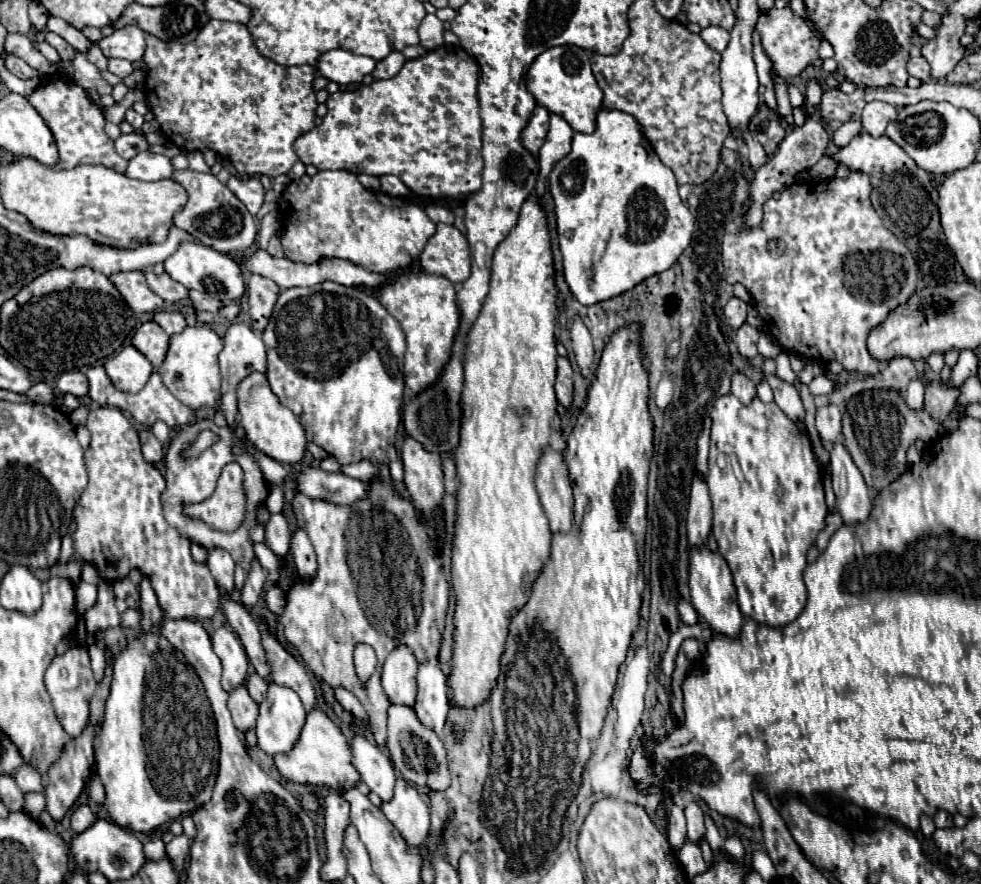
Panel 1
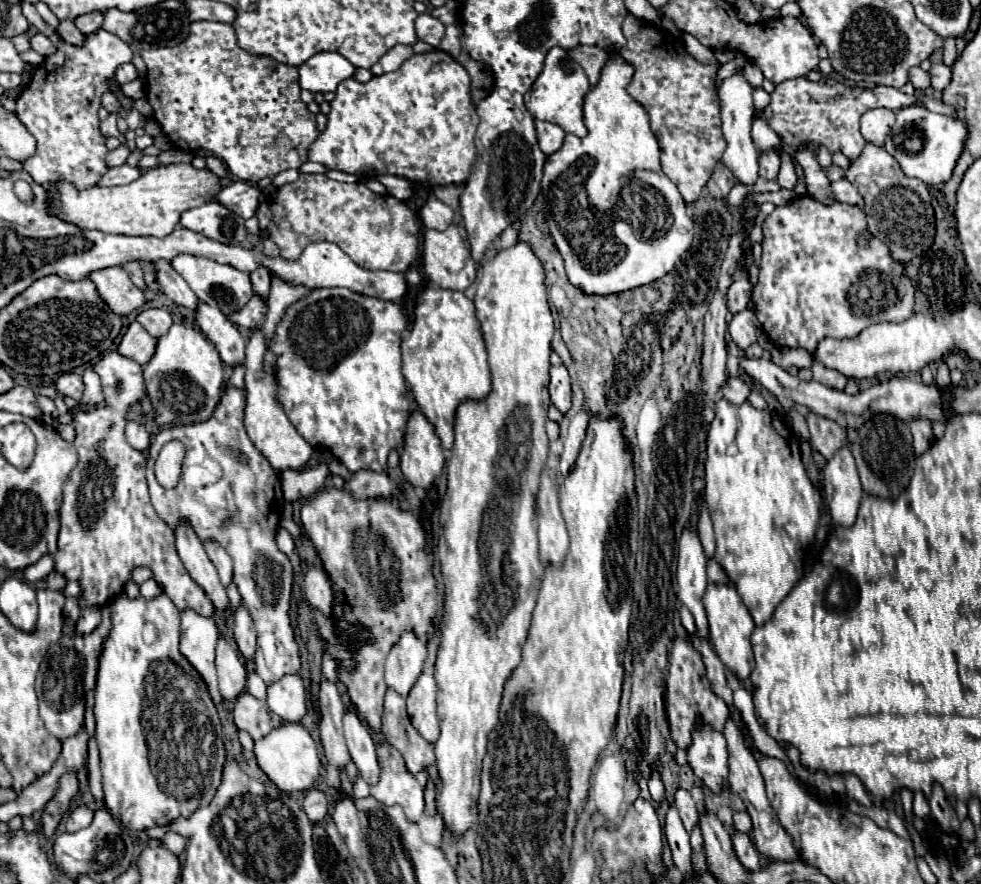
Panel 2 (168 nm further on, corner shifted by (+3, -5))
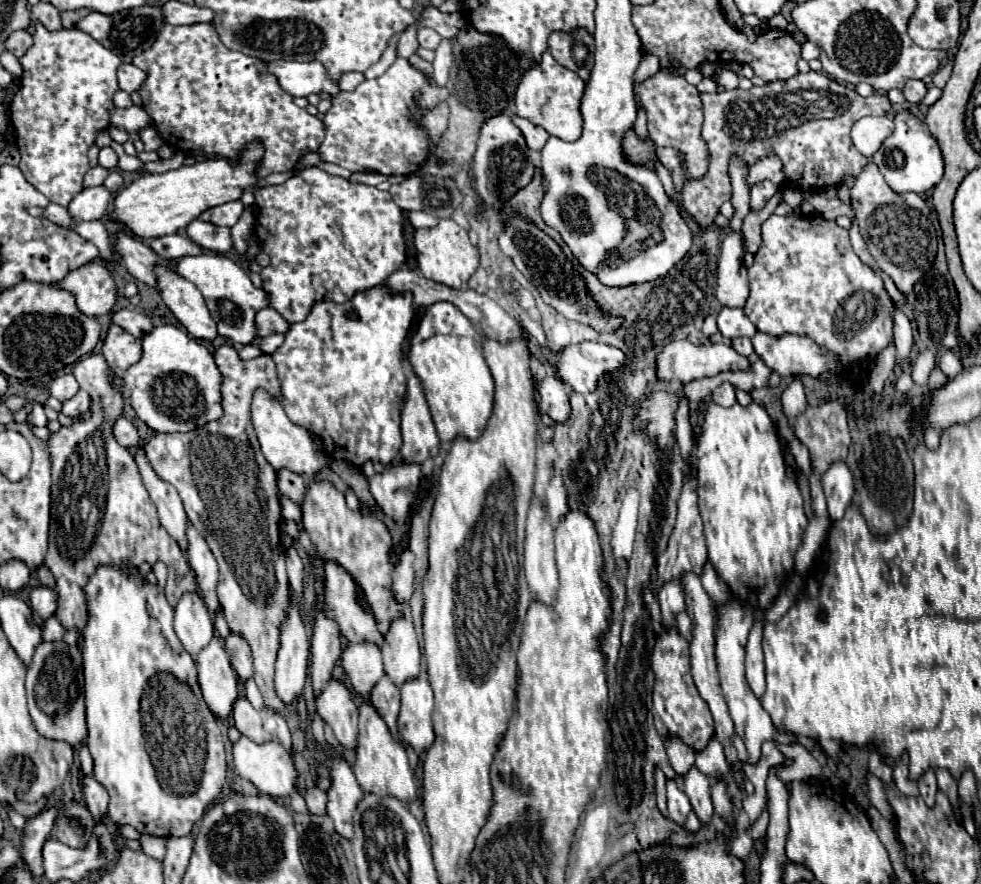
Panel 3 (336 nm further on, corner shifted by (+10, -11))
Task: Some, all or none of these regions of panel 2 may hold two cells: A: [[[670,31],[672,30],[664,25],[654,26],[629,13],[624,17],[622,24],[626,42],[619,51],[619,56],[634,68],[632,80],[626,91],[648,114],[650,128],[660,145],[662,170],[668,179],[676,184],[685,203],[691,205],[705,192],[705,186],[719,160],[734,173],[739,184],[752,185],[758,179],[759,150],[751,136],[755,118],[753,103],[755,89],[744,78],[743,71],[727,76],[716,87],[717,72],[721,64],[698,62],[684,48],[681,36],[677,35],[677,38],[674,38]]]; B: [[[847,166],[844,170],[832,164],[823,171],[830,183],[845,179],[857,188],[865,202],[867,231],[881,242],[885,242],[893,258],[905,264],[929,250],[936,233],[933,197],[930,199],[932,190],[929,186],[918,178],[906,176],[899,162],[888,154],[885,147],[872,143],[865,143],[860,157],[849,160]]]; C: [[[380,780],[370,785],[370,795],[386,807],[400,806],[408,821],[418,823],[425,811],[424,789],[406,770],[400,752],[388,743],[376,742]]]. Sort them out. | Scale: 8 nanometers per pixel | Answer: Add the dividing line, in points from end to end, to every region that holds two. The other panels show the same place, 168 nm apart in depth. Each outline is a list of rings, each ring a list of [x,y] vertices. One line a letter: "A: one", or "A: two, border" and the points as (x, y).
A: two, border (717, 87), (720, 125), (726, 143), (720, 157), (721, 159)
B: one
C: one

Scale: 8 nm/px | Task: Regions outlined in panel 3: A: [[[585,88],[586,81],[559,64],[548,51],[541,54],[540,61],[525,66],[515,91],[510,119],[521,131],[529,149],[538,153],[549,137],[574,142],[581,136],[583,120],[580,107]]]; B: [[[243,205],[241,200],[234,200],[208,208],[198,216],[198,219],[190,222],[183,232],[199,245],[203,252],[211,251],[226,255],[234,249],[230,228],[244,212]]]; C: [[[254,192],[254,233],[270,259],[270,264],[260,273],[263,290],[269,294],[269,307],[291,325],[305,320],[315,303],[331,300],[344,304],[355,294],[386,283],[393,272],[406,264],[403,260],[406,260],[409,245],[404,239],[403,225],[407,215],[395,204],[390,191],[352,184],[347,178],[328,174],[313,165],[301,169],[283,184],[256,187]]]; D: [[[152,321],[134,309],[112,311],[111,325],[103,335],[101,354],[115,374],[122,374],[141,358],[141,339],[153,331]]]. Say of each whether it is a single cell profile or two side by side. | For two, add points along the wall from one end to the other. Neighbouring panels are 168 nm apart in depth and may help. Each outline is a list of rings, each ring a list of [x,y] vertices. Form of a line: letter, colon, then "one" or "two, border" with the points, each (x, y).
A: two, border (513, 112), (520, 117), (529, 119), (536, 125), (540, 125), (550, 136)
B: two, border (198, 219), (226, 226), (229, 229)
C: one
D: two, border (111, 324), (115, 323), (140, 339)

